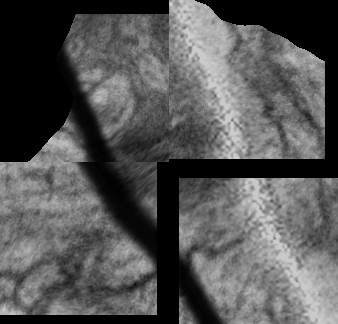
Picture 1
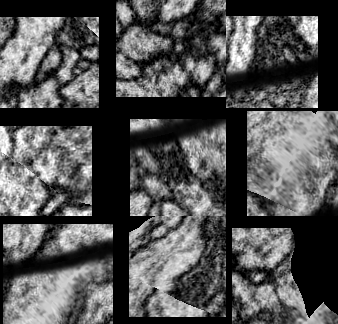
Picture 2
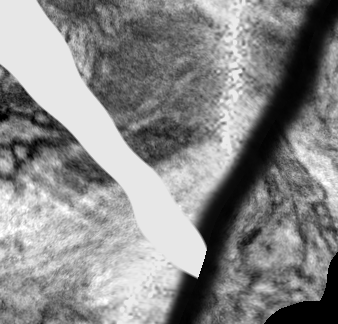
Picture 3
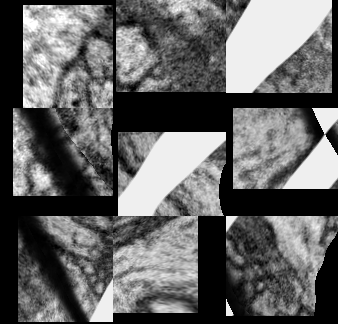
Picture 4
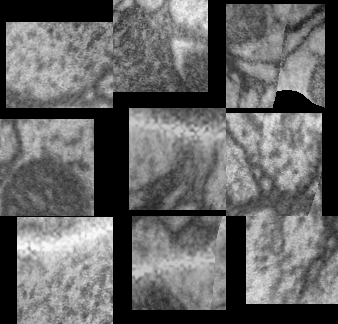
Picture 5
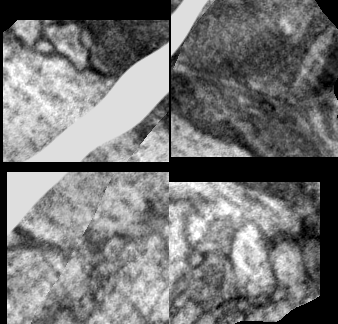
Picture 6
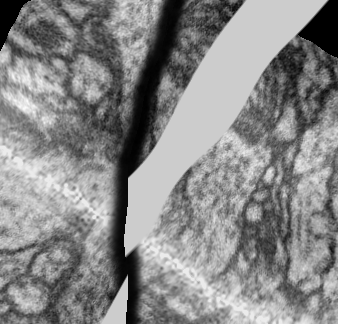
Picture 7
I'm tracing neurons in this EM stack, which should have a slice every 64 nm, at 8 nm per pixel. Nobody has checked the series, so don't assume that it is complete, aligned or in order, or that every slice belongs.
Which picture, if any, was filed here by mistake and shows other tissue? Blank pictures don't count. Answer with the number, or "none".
5

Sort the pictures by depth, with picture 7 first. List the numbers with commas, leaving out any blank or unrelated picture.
7, 2, 4, 1, 3, 6

